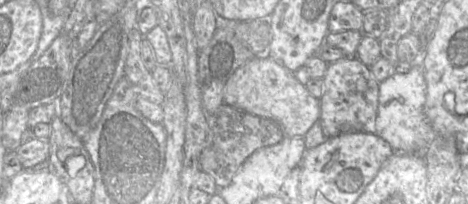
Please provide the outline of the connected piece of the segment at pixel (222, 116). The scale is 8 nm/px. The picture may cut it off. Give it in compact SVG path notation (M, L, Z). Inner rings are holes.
M223 103L208 115L209 133L201 152L201 170L209 174L218 188L228 186L246 159L257 149L280 142L284 133L274 121Z

